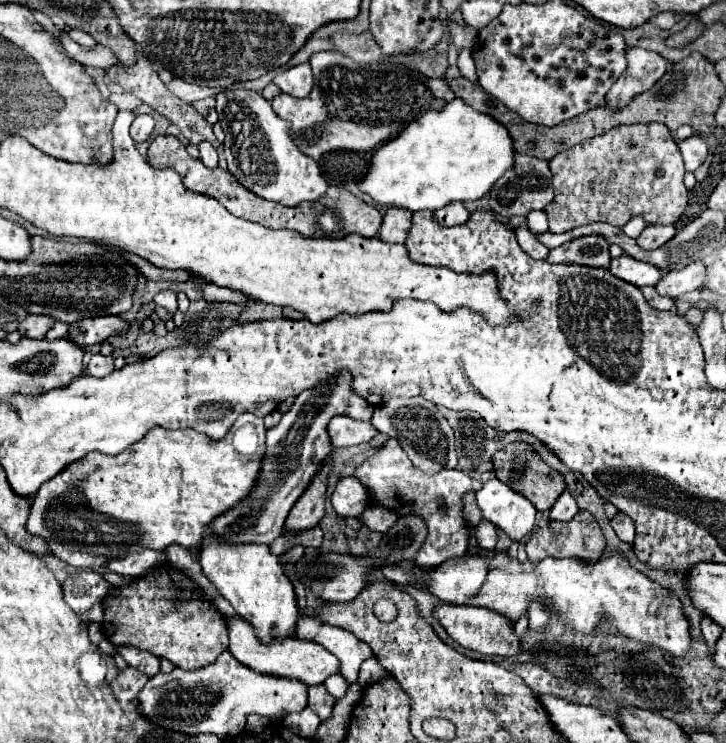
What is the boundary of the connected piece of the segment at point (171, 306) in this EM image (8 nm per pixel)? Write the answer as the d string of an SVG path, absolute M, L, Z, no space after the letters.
M162 290L160 294L154 296L154 302L156 302L158 306L166 308L170 314L174 314L174 312L178 310L178 306L176 306L176 294L174 294L172 290Z

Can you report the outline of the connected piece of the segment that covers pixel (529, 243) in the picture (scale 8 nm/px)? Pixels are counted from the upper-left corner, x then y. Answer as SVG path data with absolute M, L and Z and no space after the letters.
M520 226L514 230L516 232L516 238L518 238L518 244L522 246L522 250L526 254L530 254L532 258L548 258L548 252L550 248L546 248L544 244L540 244L536 240L536 236L526 228L526 226Z

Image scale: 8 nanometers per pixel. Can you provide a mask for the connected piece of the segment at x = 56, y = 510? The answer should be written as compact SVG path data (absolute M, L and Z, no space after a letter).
M242 414L234 422L234 428L230 428L228 436L222 440L210 440L208 436L194 430L172 432L164 428L152 428L140 442L116 456L88 452L82 460L66 466L62 472L58 472L58 476L40 486L38 494L34 494L26 528L32 534L48 540L50 552L54 552L56 558L82 570L100 570L110 560L118 560L148 548L162 552L174 542L184 548L196 548L204 528L222 512L228 512L246 500L258 486L262 460L266 456L264 436L264 420Z

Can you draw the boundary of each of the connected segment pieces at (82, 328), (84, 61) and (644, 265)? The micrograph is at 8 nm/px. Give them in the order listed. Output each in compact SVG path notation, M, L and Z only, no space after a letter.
M98 316L90 320L80 320L78 324L68 326L68 338L80 346L100 344L112 334L126 336L130 330L130 322L120 316Z
M60 32L60 34L62 34L62 46L64 46L66 54L68 54L72 60L76 60L78 64L82 64L82 66L108 68L108 66L112 66L112 64L118 62L116 56L114 56L110 50L106 50L106 48L102 48L102 46L98 46L98 44L92 46L92 48L86 48L86 46L80 46L80 44L72 42L64 32Z
M622 254L620 258L612 258L610 262L610 272L638 288L642 286L656 286L658 280L662 278L662 272L648 264L648 262L640 262L640 260L634 260L630 258L628 254Z

